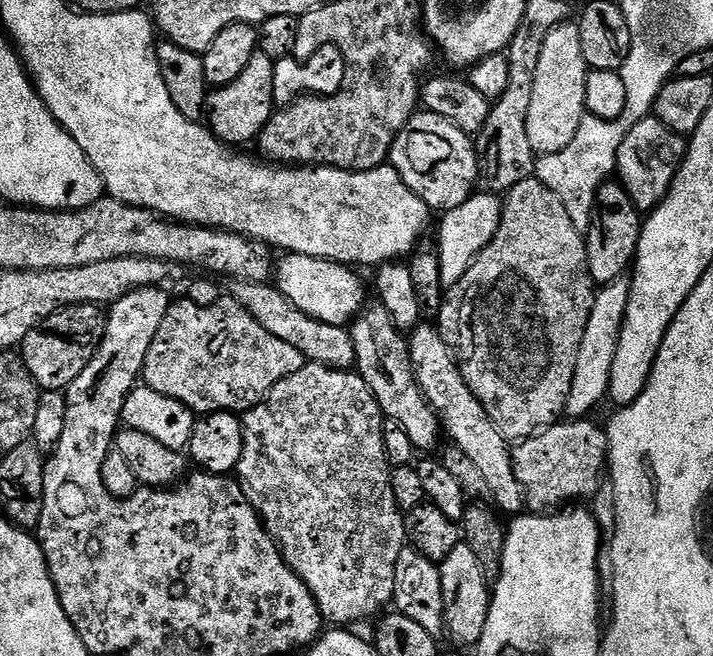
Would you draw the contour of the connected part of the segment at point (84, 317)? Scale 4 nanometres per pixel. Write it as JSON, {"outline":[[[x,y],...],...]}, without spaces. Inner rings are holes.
{"outline":[[[76,304],[43,320],[20,345],[20,357],[41,391],[65,391],[89,365],[105,334],[105,311],[96,304]]]}

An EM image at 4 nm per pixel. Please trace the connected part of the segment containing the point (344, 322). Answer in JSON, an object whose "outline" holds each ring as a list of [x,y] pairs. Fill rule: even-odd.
{"outline":[[[288,254],[285,260],[275,265],[274,284],[280,295],[289,300],[295,311],[306,314],[323,324],[335,328],[351,325],[365,307],[364,284],[355,276],[347,264],[335,264],[332,260],[323,260],[317,256],[298,256]]]}

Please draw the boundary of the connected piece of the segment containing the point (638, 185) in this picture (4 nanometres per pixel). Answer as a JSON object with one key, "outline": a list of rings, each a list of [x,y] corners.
{"outline":[[[655,118],[637,125],[627,134],[622,146],[617,150],[619,163],[616,165],[615,175],[618,177],[619,184],[626,190],[626,194],[634,202],[634,206],[639,208],[641,213],[651,212],[664,201],[674,182],[676,172],[680,169],[680,162],[684,159],[685,151],[685,141],[677,133],[669,130],[661,120]]]}

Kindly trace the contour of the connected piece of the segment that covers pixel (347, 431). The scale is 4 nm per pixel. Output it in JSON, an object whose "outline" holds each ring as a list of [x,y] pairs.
{"outline":[[[315,362],[305,363],[298,374],[290,374],[270,390],[270,394],[255,408],[243,413],[244,445],[242,446],[242,458],[238,462],[235,475],[245,492],[246,498],[260,513],[260,518],[266,525],[269,534],[275,540],[280,552],[284,555],[285,562],[292,568],[309,588],[314,601],[320,607],[323,619],[332,626],[356,626],[359,620],[368,620],[375,612],[383,613],[392,595],[398,592],[398,556],[406,546],[404,534],[405,513],[400,510],[398,502],[394,498],[394,490],[391,489],[391,476],[393,469],[390,467],[384,453],[384,437],[382,424],[376,421],[376,416],[381,415],[380,408],[372,395],[365,395],[364,416],[359,412],[360,404],[348,385],[347,371],[338,368],[326,368],[323,364]]]}

